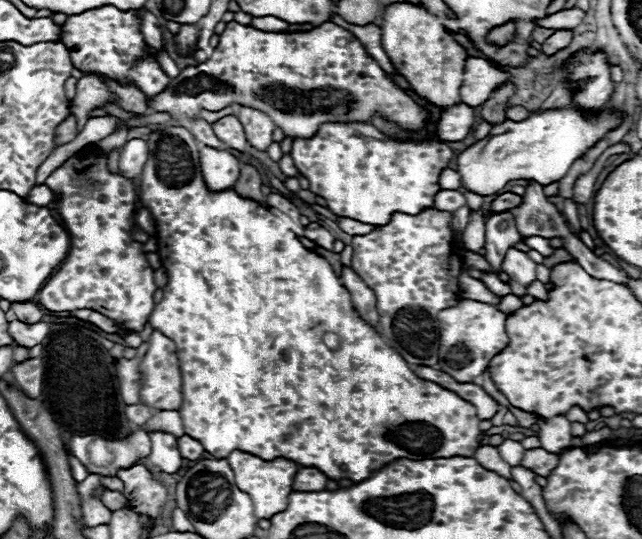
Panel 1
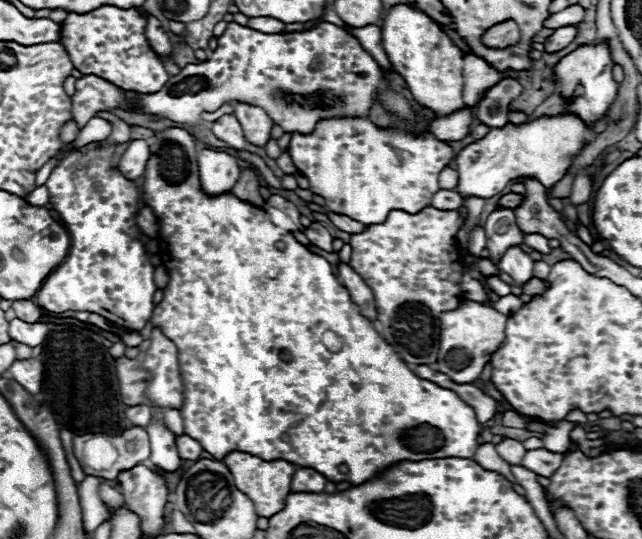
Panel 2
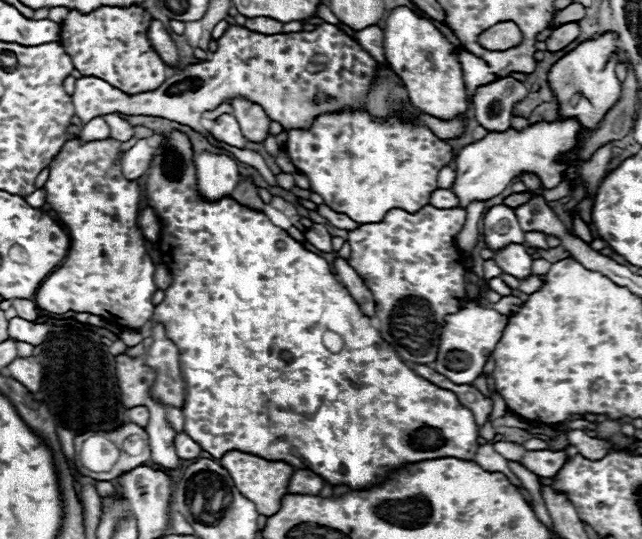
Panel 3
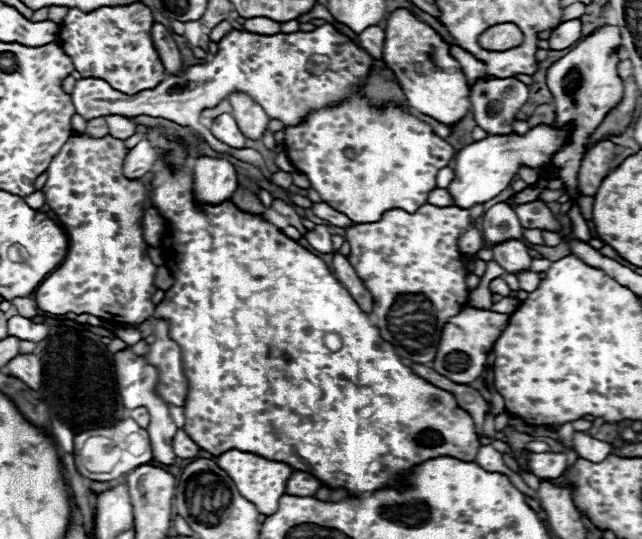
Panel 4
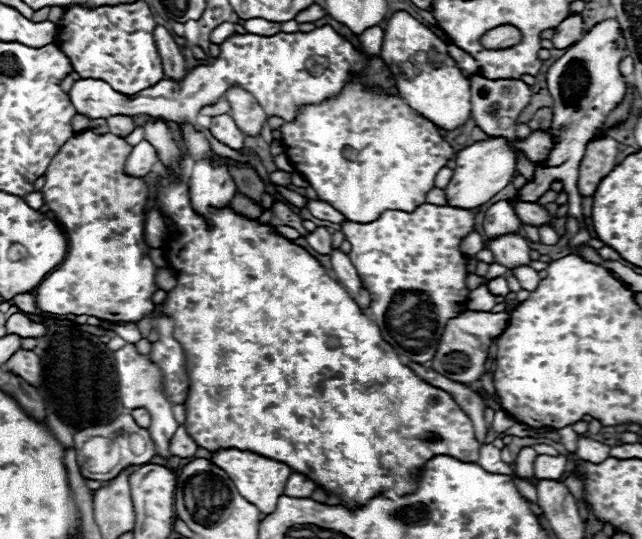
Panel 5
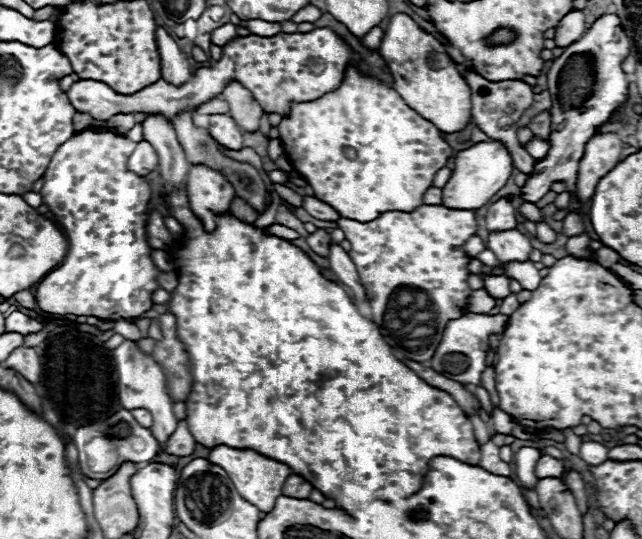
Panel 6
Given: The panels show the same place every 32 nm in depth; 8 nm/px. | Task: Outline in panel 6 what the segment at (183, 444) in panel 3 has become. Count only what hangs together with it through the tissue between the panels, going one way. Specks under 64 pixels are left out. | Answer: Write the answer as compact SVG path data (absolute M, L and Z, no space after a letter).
M186 418L178 422L178 427L174 434L166 440L166 452L174 454L174 456L188 456L194 452L194 440L190 430L188 429L188 422Z

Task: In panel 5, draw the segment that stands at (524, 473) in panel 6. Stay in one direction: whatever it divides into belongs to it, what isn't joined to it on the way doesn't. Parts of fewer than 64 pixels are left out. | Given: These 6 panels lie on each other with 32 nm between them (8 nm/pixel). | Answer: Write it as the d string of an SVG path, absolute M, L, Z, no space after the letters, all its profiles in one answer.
M522 448L516 456L516 474L522 480L532 480L534 476L534 460L536 460L536 450L534 448Z

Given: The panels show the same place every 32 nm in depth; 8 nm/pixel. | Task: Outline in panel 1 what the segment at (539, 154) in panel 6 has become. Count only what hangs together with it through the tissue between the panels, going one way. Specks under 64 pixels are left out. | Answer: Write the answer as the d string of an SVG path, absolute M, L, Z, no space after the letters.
M564 108L530 114L522 122L506 120L504 124L494 126L486 138L460 152L458 174L462 178L462 188L480 196L492 196L498 194L506 186L506 182L518 178L536 180L542 186L558 182L566 176L572 162L582 156L610 128L618 126L620 120L620 116L612 114L612 108L606 108L594 118L584 118L578 110Z

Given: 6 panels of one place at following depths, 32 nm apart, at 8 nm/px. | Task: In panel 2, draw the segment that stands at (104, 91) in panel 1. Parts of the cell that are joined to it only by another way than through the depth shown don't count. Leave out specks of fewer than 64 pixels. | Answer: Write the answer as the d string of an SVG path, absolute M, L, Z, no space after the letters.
M230 22L226 32L218 38L218 48L212 52L212 58L200 64L188 64L180 70L180 74L170 76L162 90L154 94L140 94L140 108L134 110L126 104L124 94L112 86L110 82L98 76L82 76L76 80L76 92L72 96L72 116L80 128L94 118L98 112L112 112L114 108L136 112L136 114L154 114L164 116L174 122L186 122L198 126L200 114L214 112L222 104L230 104L234 100L248 102L252 106L260 106L276 124L280 124L286 132L312 132L320 118L330 116L364 116L370 110L372 96L378 88L384 88L382 72L376 60L360 46L360 42L350 36L344 28L334 26L330 22L322 22L314 30L308 32L284 32L284 34L262 34L258 30L240 26Z

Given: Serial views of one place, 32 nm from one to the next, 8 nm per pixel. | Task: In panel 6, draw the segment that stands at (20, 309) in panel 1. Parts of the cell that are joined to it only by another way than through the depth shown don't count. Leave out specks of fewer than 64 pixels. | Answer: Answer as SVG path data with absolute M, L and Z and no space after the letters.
M28 288L28 290L22 290L22 292L16 292L14 298L24 306L24 308L36 308L36 298L34 298L34 292Z

